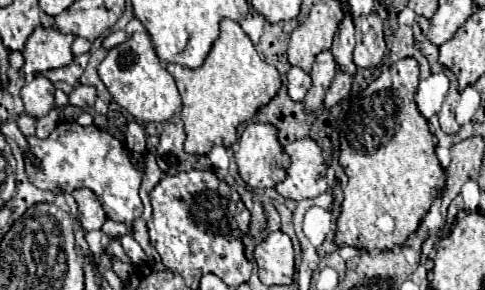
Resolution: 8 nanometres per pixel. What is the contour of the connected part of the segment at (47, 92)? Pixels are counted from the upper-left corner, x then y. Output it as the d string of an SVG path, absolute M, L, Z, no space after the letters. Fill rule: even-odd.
M37 75L21 89L21 99L25 105L25 113L39 119L55 107L55 87L47 77Z

